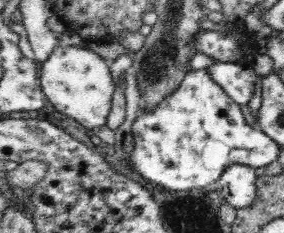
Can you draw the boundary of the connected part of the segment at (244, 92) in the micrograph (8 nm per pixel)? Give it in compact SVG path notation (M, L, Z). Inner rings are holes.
M230 62L214 63L206 68L211 79L223 89L237 104L245 104L251 100L255 91L258 75L253 67Z

